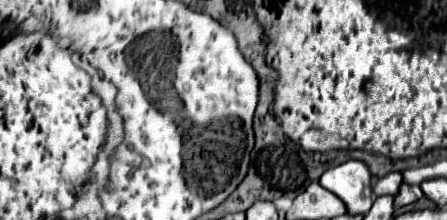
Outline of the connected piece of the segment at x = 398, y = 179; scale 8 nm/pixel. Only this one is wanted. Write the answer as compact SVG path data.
M389 173L383 179L377 179L373 183L373 191L375 191L375 195L395 195L399 191L401 183L403 183L401 173Z

